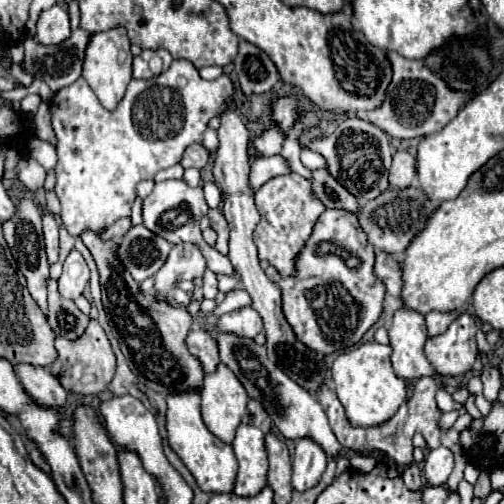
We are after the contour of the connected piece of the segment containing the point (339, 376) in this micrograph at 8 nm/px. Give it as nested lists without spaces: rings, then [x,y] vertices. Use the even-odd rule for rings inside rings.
[[[371,341],[371,343],[361,343],[341,353],[333,361],[331,373],[333,373],[335,393],[339,401],[343,403],[347,417],[353,425],[369,427],[369,425],[385,423],[387,419],[395,415],[399,405],[407,399],[405,381],[395,375],[389,355],[391,355],[391,345],[381,345],[381,343]]]

